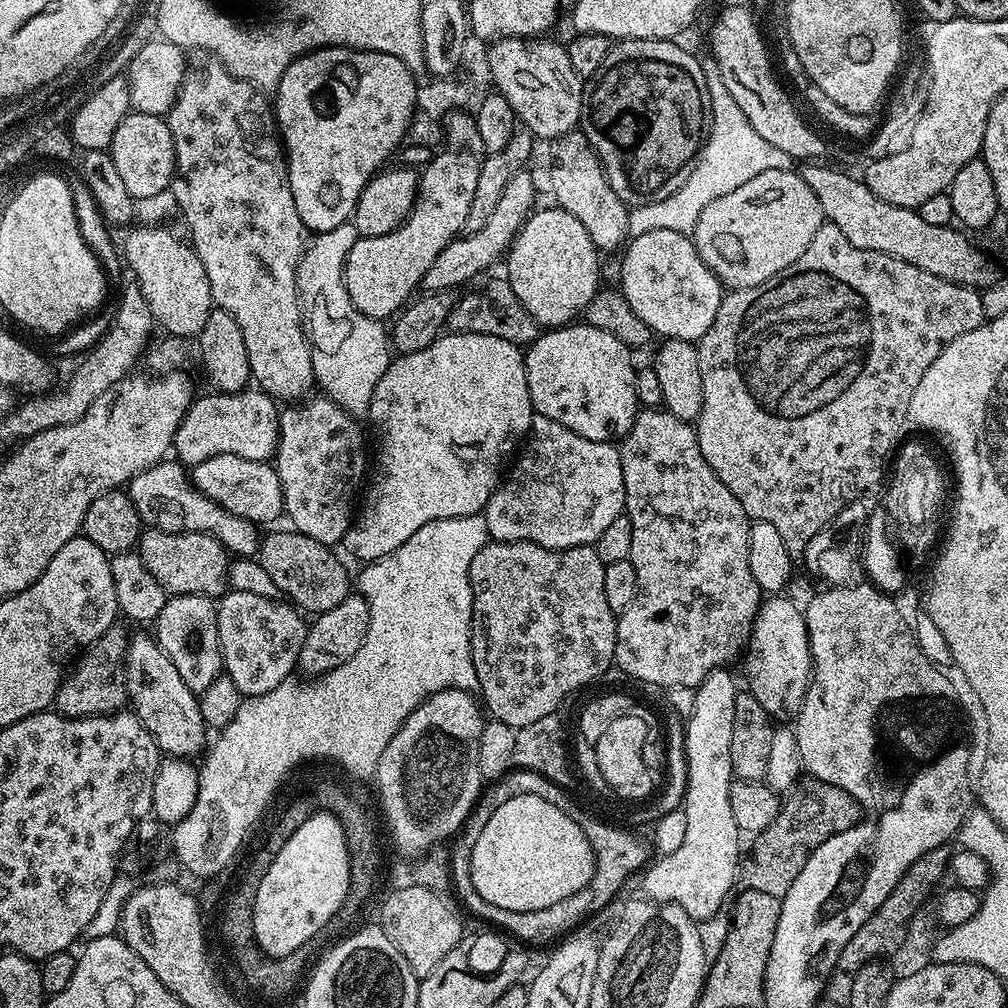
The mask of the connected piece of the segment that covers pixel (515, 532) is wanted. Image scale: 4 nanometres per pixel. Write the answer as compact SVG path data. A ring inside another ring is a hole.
M533 415L532 428L523 448L524 453L515 457L516 465L507 469L506 475L490 494L488 505L483 510L482 515L492 540L529 540L543 548L595 545L596 540L602 538L602 533L610 526L610 522L625 515L622 462L619 447L615 443L582 438L582 434L574 434L574 430L562 426L557 420Z

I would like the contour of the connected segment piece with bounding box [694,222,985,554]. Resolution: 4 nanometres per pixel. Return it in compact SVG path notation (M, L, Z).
M825 222L818 234L814 234L810 246L806 246L802 258L790 262L786 270L753 288L729 291L721 299L710 330L706 330L698 342L698 362L702 370L702 410L700 417L694 421L694 427L702 458L710 462L710 470L722 478L730 494L742 502L742 510L746 510L749 518L770 522L770 526L777 528L782 542L786 542L789 552L803 553L810 538L814 538L814 534L818 534L818 530L822 530L826 523L820 500L832 500L831 511L838 513L855 500L871 497L871 492L879 488L881 491L890 457L897 451L901 439L900 427L904 420L906 424L909 419L908 407L914 398L914 390L918 390L918 382L922 382L922 374L930 370L934 358L942 354L950 341L983 323L982 298L977 289L938 278L938 274L926 274L926 270L918 270L918 266L910 266L910 262L895 260L890 254L882 254L878 250L858 250L858 246L850 246L838 226Z

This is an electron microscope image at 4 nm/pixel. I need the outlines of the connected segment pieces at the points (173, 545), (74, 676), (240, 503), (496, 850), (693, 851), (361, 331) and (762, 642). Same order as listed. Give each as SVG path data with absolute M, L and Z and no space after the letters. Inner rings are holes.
M145 527L140 533L138 541L138 555L142 558L146 570L157 580L158 586L162 586L169 596L178 594L200 594L219 598L224 595L229 587L228 566L230 553L222 547L216 537L205 532L163 532L157 528Z
M113 626L106 630L102 638L83 649L70 671L60 681L54 708L61 716L111 716L125 707L128 700L128 673L124 671L124 659L128 653L130 632L120 627Z
M218 454L214 458L206 458L206 462L198 462L191 469L190 479L196 489L206 494L206 498L254 525L265 526L285 515L282 482L271 463L238 458L238 454Z
M518 794L518 798L510 798L510 802L502 802L502 806L498 806L498 810L494 810L494 814L490 814L490 822L486 822L482 834L478 834L478 842L474 845L474 854L470 858L470 878L474 890L478 890L478 894L482 898L486 898L486 902L494 902L494 906L502 906L502 910L533 912L542 910L546 906L554 906L554 902L562 902L562 898L570 898L570 894L578 894L590 882L595 865L596 859L586 834L582 834L578 822L574 822L574 818L570 814L558 810L556 801L547 800L534 794Z
M717 670L711 672L704 681L694 689L694 699L692 701L692 711L687 713L686 723L684 726L684 749L686 750L686 766L688 767L688 773L686 774L686 794L684 795L683 810L686 814L686 834L682 841L682 846L678 846L678 850L674 850L674 854L669 856L660 856L655 862L647 865L644 876L644 888L649 897L654 900L660 901L661 904L677 904L682 906L686 910L686 914L691 916L693 920L697 922L703 922L708 920L716 911L720 908L720 903L723 902L727 896L728 891L732 888L732 883L737 883L738 880L738 865L742 860L742 852L740 856L740 839L742 839L742 833L739 826L734 822L734 810L730 810L730 786L734 779L732 774L732 763L730 762L730 738L732 737L732 731L734 730L734 702L736 701L736 693L738 691L738 685L734 677L728 673L728 670Z
M352 222L334 226L330 234L313 235L296 267L296 289L300 295L300 306L304 314L304 334L312 346L312 365L319 391L329 399L335 400L336 404L342 406L342 410L346 410L350 415L364 418L367 417L368 407L374 398L374 386L378 386L382 374L386 374L390 363L390 355L388 356L390 336L385 325L379 319L368 317L362 310L358 310L351 301L350 294L347 293L344 264L357 237Z
M772 594L761 603L752 622L743 657L744 668L748 671L747 687L752 696L762 702L762 710L766 710L776 722L791 721L800 712L804 696L808 693L808 681L812 679L813 662L804 613L786 597L784 594Z

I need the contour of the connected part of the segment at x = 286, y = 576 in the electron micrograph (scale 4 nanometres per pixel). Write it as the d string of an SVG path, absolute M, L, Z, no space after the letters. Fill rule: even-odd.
M295 530L287 531L272 532L269 536L267 533L261 539L258 559L262 570L270 574L280 596L291 601L297 609L311 614L334 610L334 606L350 594L347 566L332 553L335 551L329 545L314 542L314 538Z

